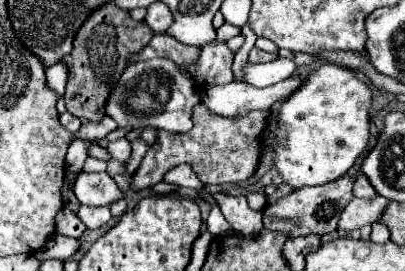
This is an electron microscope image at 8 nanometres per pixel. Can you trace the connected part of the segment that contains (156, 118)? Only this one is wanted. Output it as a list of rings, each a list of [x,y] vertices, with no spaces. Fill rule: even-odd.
[[[149,59],[127,67],[113,87],[105,105],[105,115],[117,121],[119,127],[131,129],[163,129],[169,133],[185,133],[193,127],[191,109],[199,103],[199,89],[187,73],[169,59]],[[121,103],[121,107],[117,107]]]

